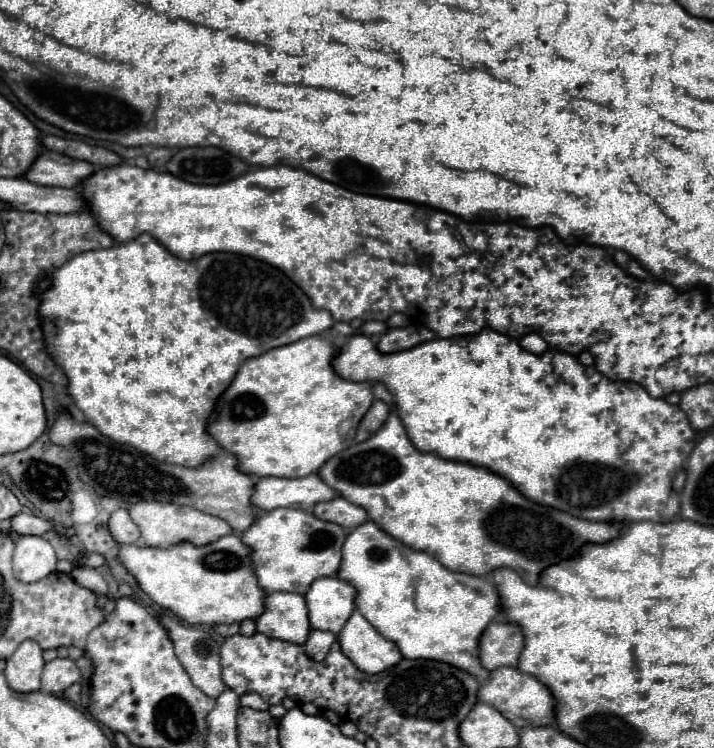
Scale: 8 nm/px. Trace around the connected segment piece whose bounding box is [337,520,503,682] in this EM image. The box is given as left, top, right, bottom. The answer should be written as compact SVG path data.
M371 520L357 526L347 536L343 544L343 562L337 576L349 580L357 588L357 610L365 614L365 618L385 638L399 646L403 658L449 662L451 666L457 666L459 670L473 674L479 682L485 682L489 678L491 672L485 670L479 660L479 640L485 632L485 626L489 626L489 622L503 612L497 586L489 578L445 570L445 566L441 566L441 562L437 562L433 556L405 546Z

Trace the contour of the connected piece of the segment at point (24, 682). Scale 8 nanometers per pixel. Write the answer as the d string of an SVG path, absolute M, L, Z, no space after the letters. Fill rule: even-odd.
M25 640L7 660L7 668L3 674L11 690L27 694L39 690L43 666L45 666L43 650L37 646L37 642Z

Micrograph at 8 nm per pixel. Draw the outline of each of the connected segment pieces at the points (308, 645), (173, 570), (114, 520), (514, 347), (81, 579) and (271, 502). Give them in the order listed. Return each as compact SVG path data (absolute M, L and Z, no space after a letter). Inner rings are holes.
M311 630L307 642L305 642L305 652L309 658L313 658L315 662L323 662L331 644L337 640L337 636L333 632L323 632L323 630Z
M229 534L219 538L213 544L207 546L193 546L189 542L175 544L171 548L159 550L159 548L137 548L137 546L121 546L119 560L123 566L137 578L141 590L159 606L171 610L179 618L183 618L189 624L233 624L243 622L247 618L255 620L265 612L265 596L267 592L261 590L255 566L251 560L251 548L241 540L237 534Z
M119 508L119 510L115 510L111 514L109 532L113 534L113 538L119 544L135 544L139 540L139 536L141 536L139 526L131 520L129 510L125 510L125 508Z
M485 328L479 334L457 336L457 338L447 338L447 340L437 338L437 340L423 342L411 350L403 350L403 352L385 356L385 354L377 352L373 338L357 334L345 346L339 348L337 358L333 358L333 368L345 380L353 380L353 382L379 380L379 382L383 382L389 388L389 392L393 392L393 396L397 398L395 402L399 408L399 418L403 420L409 438L411 438L411 430L413 430L413 444L417 446L417 450L433 452L433 454L437 454L441 458L449 458L449 460L485 466L485 468L493 470L495 474L509 478L509 482L513 482L513 486L517 486L517 490L521 490L521 494L525 494L525 498L529 498L533 502L541 502L543 506L553 506L553 508L565 510L573 516L579 516L585 520L597 520L597 522L621 522L621 510L625 510L627 522L649 520L649 522L667 524L667 522L673 522L679 514L679 500L677 500L677 494L671 490L671 482L673 482L675 474L683 468L689 452L695 446L695 430L691 428L685 412L679 406L665 402L663 398L651 398L647 394L647 390L643 386L639 386L637 382L607 380L601 372L595 370L595 366L579 364L577 358L571 354L547 350L547 352L535 356L531 352L521 350L517 340L513 340L505 334L499 334L491 328Z
M87 566L73 568L71 578L73 578L77 584L81 584L81 586L85 586L85 588L97 592L97 594L107 594L107 584L105 584L103 576L101 576L95 568L87 568Z
M309 474L305 478L257 478L251 502L261 510L281 506L311 510L317 502L327 502L335 496L337 492L327 486L319 474Z

